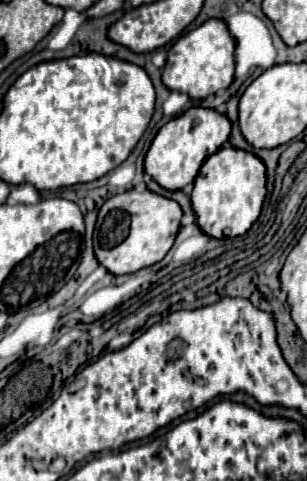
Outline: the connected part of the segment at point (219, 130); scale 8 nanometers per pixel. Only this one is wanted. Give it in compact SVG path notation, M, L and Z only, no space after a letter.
M190 108L160 128L146 154L146 172L166 190L190 188L206 158L228 142L230 132L232 124L224 114L218 114L212 108Z

